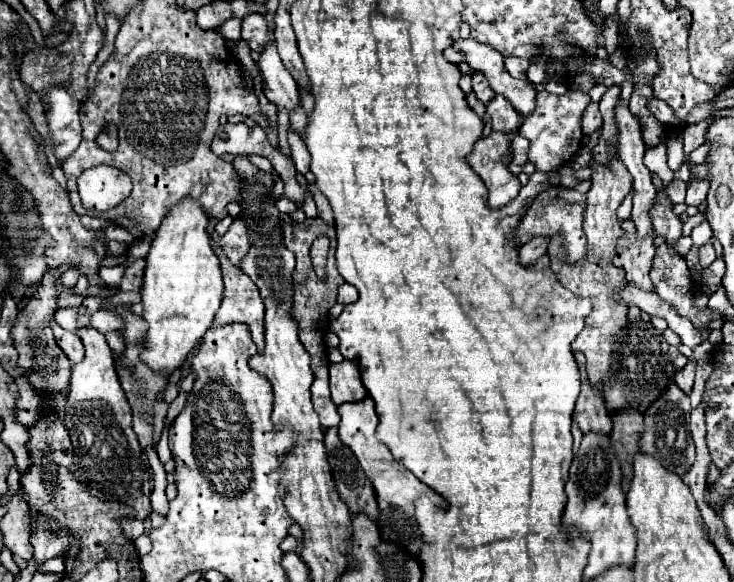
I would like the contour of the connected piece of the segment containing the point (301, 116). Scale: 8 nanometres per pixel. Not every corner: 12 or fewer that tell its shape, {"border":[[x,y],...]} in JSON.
{"border":[[302,106],[290,112],[290,124],[302,136],[306,112]]}

